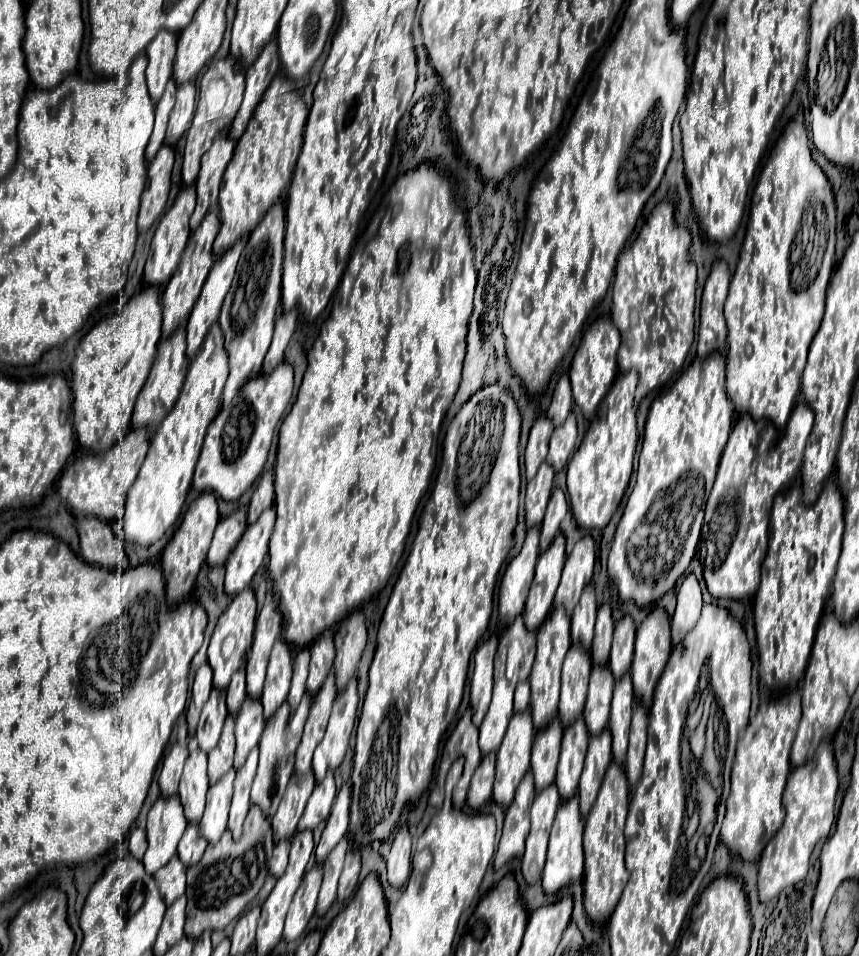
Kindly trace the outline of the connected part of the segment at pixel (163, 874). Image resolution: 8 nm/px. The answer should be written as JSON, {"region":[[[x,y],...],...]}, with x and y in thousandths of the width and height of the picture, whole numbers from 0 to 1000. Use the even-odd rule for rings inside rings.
{"region":[[[201,895],[190,908],[185,908],[178,914],[178,918],[180,918],[185,935],[187,935],[190,944],[194,944],[194,948],[201,946],[211,935],[215,935],[215,906],[206,895]]]}

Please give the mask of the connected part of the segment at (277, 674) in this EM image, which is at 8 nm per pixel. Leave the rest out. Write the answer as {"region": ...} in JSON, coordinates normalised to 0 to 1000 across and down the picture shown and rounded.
{"region":[[[322,667],[313,686],[311,709],[304,728],[308,751],[313,751],[329,736],[336,724],[336,713],[339,713],[339,676],[329,667]]]}

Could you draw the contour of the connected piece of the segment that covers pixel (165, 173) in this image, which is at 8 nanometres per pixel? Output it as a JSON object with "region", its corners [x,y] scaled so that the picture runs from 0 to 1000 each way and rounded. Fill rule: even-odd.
{"region":[[[187,153],[185,161],[178,165],[178,169],[171,176],[171,195],[164,205],[164,218],[162,218],[162,230],[159,238],[162,243],[171,243],[173,236],[183,230],[183,226],[190,222],[197,195],[199,195],[199,178],[201,178],[201,155]]]}

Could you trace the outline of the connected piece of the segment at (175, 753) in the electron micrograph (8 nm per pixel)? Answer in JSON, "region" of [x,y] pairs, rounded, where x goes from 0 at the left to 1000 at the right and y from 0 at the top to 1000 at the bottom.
{"region":[[[218,770],[218,774],[204,776],[190,795],[190,803],[185,810],[185,824],[187,824],[190,833],[206,831],[211,805],[213,805],[213,799],[218,795],[218,778],[220,778],[220,770]]]}

